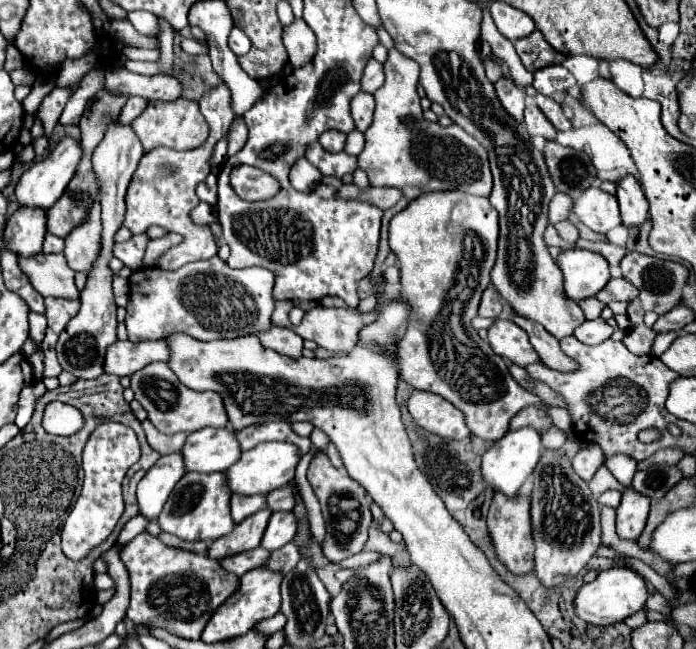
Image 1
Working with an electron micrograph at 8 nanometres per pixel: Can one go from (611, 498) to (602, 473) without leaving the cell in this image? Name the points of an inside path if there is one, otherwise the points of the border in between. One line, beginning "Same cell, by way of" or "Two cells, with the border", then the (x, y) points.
Two cells, with the border (598, 499), (598, 497), (603, 492), (606, 492), (610, 489), (617, 489), (620, 490), (622, 493)

